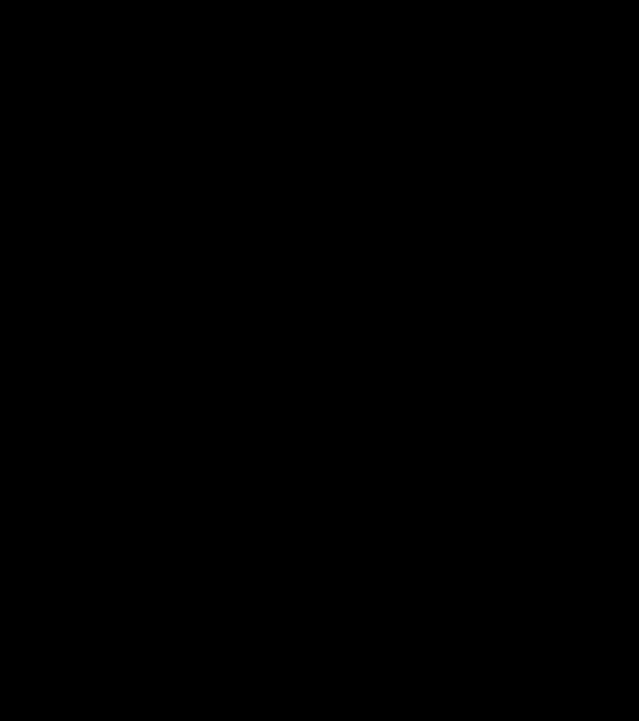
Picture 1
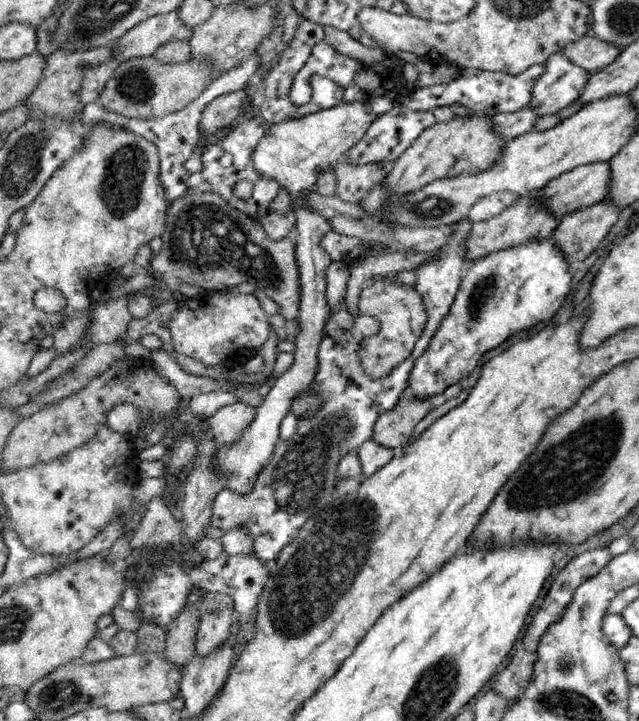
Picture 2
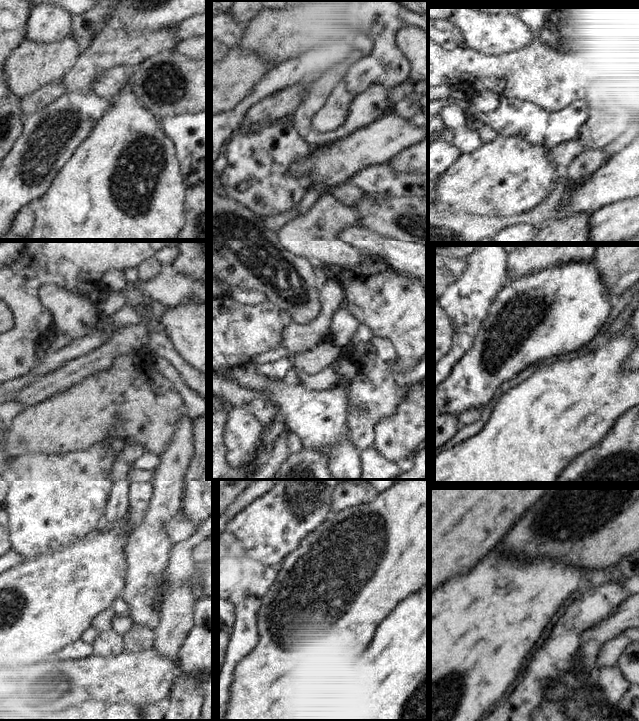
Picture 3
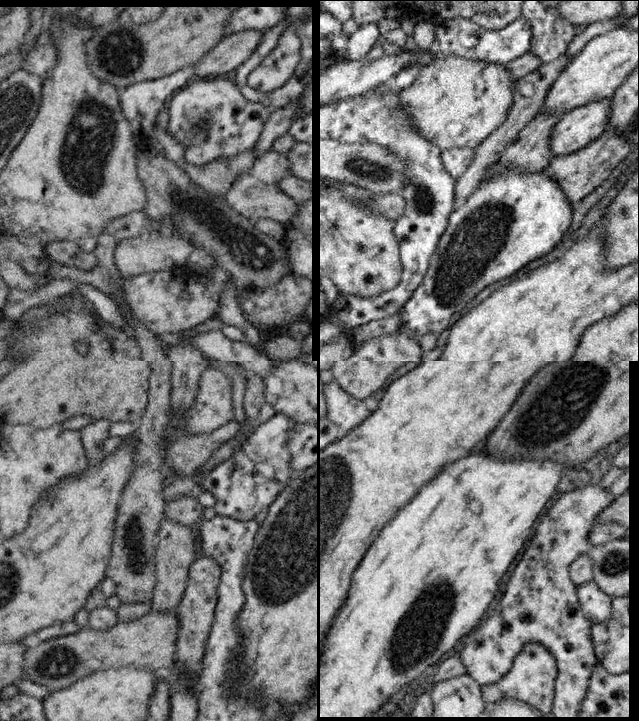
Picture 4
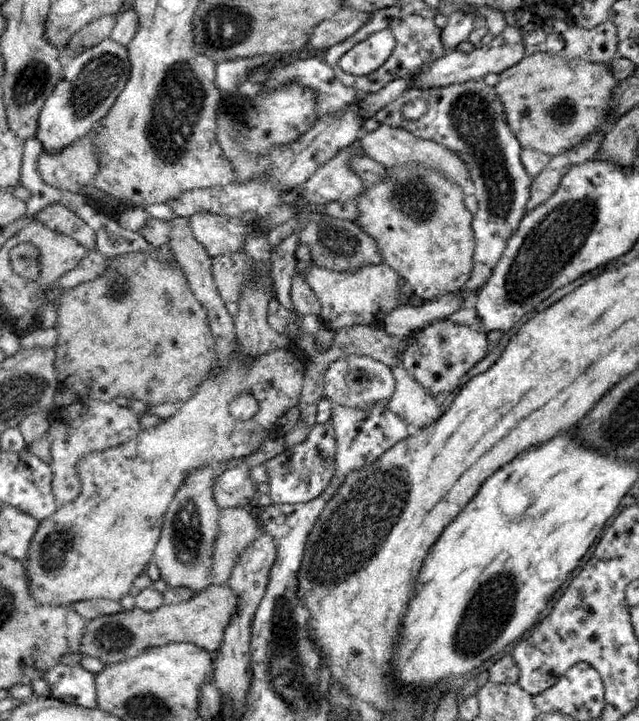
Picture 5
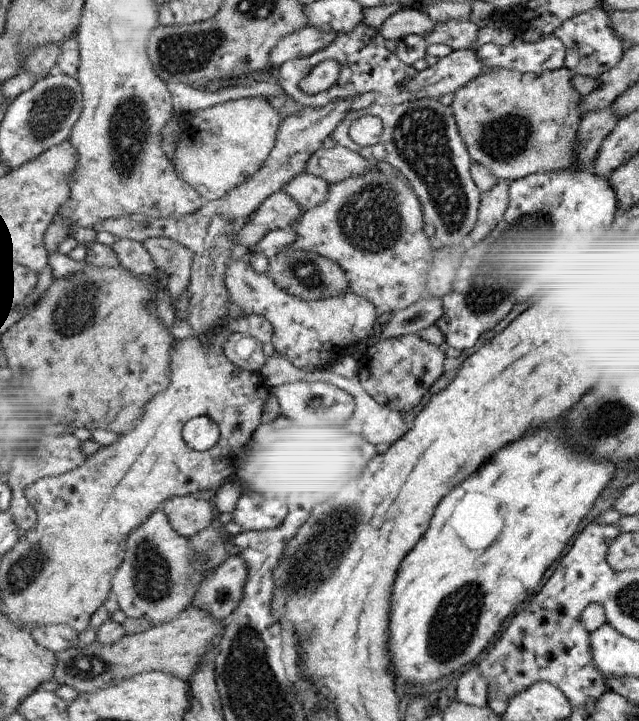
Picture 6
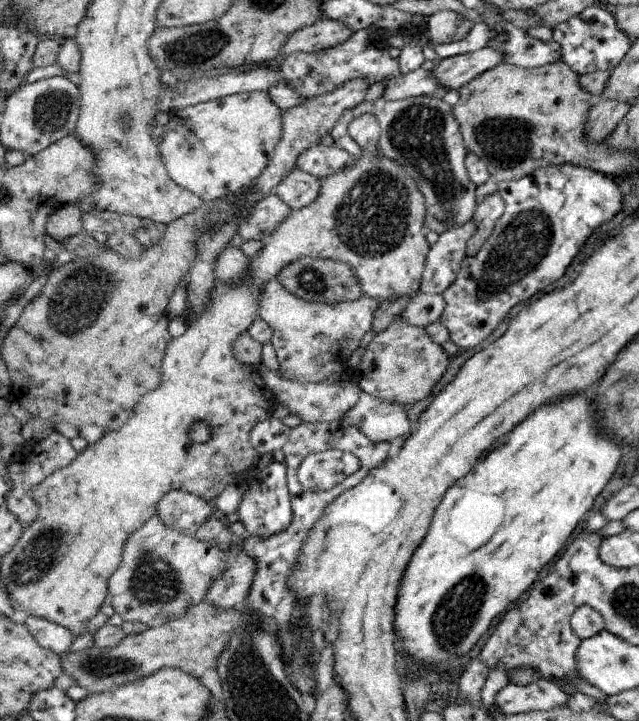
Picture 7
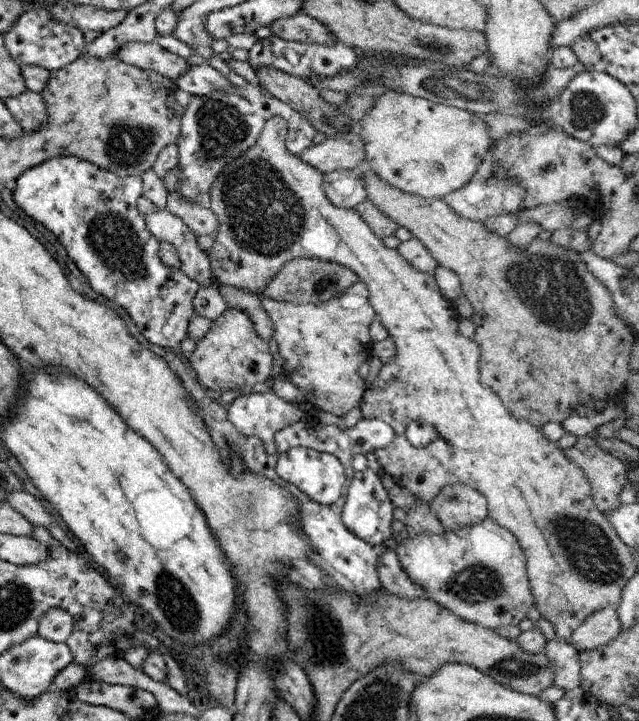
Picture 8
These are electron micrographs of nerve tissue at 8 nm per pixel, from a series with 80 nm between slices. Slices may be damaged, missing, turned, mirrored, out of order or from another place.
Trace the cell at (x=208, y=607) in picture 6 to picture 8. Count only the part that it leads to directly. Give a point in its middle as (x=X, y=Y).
(x=394, y=581)

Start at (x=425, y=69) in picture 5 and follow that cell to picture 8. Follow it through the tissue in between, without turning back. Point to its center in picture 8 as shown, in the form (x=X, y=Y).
(x=151, y=57)

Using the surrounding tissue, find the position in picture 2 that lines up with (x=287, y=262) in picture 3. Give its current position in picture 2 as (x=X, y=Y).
(x=268, y=253)

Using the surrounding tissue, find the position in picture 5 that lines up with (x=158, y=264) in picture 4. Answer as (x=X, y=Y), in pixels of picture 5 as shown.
(x=237, y=241)

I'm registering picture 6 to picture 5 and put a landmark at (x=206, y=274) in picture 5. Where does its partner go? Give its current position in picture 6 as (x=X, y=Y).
(x=163, y=302)

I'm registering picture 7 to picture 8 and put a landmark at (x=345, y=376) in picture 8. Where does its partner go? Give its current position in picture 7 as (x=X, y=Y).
(x=293, y=376)

